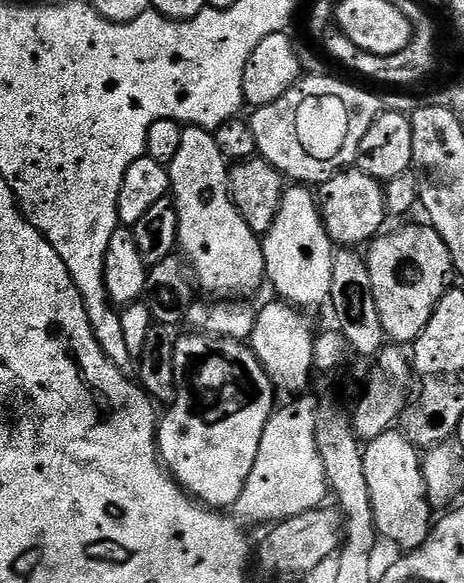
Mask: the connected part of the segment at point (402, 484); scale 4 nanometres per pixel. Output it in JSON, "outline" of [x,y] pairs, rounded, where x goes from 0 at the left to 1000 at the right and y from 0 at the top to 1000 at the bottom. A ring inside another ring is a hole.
{"outline":[[[845,732],[782,763],[782,799],[815,919],[871,935],[871,943],[897,942],[933,899],[933,868],[920,858],[905,772],[869,744],[866,734]]]}

